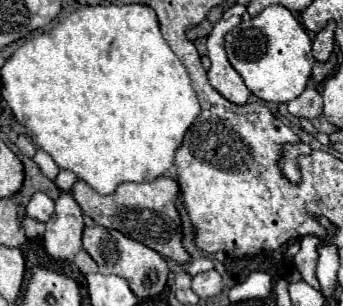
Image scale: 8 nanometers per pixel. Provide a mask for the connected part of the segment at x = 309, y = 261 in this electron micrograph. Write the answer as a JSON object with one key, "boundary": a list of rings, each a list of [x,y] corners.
{"boundary":[[[316,236],[300,238],[300,252],[294,256],[294,268],[312,288],[320,290],[320,282],[316,280],[316,256],[318,256],[316,244],[320,244]]]}

